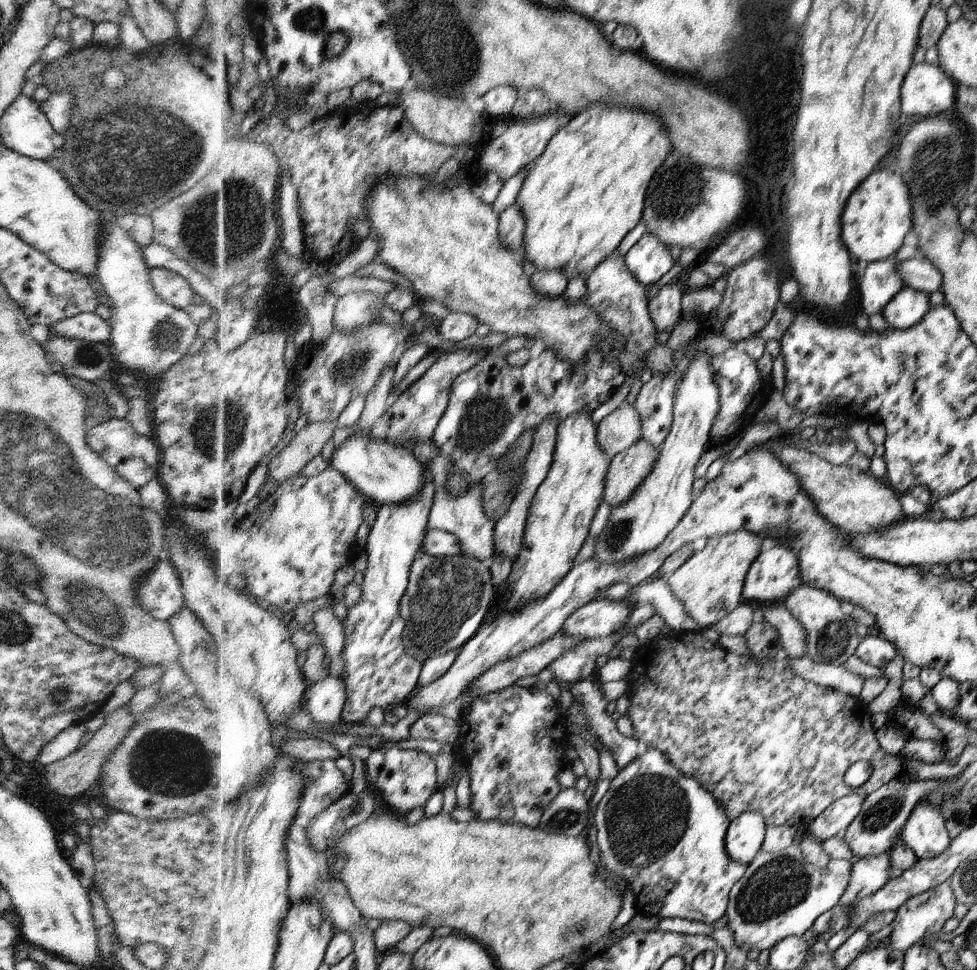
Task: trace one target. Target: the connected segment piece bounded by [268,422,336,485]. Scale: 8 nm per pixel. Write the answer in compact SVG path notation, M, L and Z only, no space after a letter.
M309 422L290 444L271 460L268 465L270 478L274 478L281 485L302 473L311 460L324 450L324 444L332 440L335 428L336 424L331 422Z

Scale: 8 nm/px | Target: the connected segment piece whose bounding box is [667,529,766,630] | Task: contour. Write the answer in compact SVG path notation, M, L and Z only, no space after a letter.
M746 529L712 537L707 540L703 550L694 552L691 558L667 579L672 592L683 602L689 615L702 630L712 627L723 619L722 616L726 616L743 603L743 588L746 586L748 571L765 546L764 537Z

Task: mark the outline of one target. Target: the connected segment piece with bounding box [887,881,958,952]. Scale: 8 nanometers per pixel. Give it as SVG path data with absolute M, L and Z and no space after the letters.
M944 881L936 888L927 890L926 892L911 896L905 900L895 911L896 916L892 921L892 932L890 932L890 943L887 945L888 950L907 951L912 945L916 945L918 941L924 937L930 937L940 932L942 926L949 918L952 918L955 912L955 906L958 900L955 892L952 890L951 884Z

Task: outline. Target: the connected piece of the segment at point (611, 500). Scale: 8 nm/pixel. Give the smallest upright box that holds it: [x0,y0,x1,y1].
[590,439,660,538]

